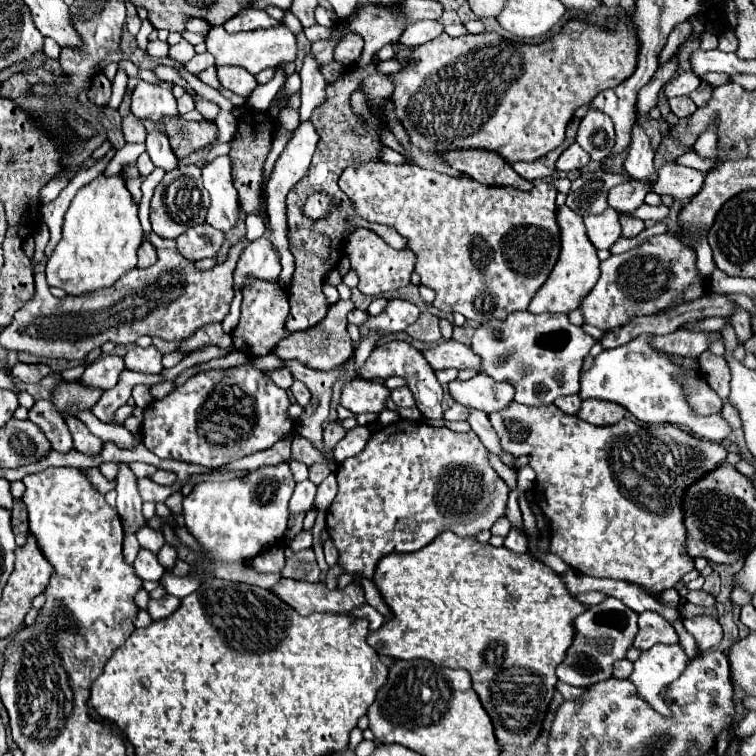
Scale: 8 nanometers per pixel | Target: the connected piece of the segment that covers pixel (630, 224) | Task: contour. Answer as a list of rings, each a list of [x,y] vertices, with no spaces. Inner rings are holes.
[[[627,213],[621,217],[621,225],[623,225],[623,237],[635,237],[645,229],[645,223],[641,219],[631,217]]]

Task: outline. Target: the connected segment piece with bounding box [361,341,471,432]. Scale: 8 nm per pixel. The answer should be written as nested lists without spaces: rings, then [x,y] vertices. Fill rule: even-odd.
[[[389,341],[385,345],[379,345],[373,349],[373,353],[369,355],[369,359],[365,361],[365,365],[361,367],[361,375],[365,379],[387,379],[387,377],[401,377],[407,381],[407,387],[411,389],[415,401],[417,401],[417,409],[427,417],[427,419],[442,420],[445,425],[455,432],[468,432],[471,427],[467,421],[450,422],[443,418],[443,409],[441,400],[443,399],[443,389],[441,383],[437,381],[429,361],[423,357],[423,353],[419,349],[415,349],[413,345],[409,345],[407,341]]]

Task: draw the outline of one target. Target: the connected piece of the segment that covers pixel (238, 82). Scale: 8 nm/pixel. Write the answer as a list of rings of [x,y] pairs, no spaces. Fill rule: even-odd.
[[[219,67],[217,77],[221,85],[241,97],[251,95],[251,91],[257,87],[257,81],[251,73],[247,73],[243,67]]]

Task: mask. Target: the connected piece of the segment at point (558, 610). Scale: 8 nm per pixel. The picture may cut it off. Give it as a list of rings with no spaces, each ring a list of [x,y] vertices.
[[[443,531],[421,551],[383,557],[373,581],[393,611],[393,619],[367,637],[379,655],[429,659],[441,667],[467,669],[473,679],[473,689],[477,689],[483,707],[493,719],[499,743],[503,747],[527,747],[537,739],[555,691],[555,669],[575,637],[573,621],[587,609],[567,591],[553,569],[531,553],[515,553],[505,547],[479,543],[475,537],[459,537],[451,531]]]

